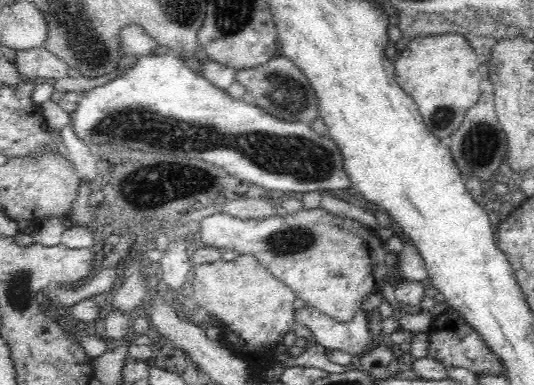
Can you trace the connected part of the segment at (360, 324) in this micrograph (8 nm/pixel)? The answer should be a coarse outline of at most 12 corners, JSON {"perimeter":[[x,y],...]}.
{"perimeter":[[308,305],[295,309],[317,345],[356,359],[373,342],[367,311],[346,324]]}

